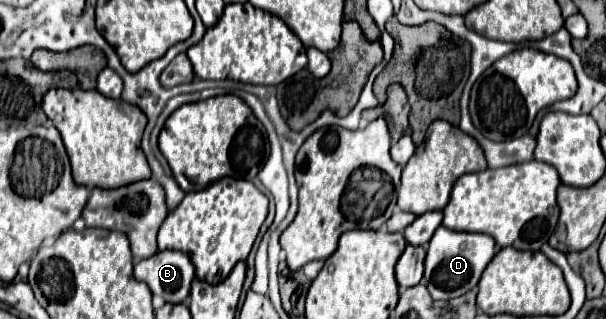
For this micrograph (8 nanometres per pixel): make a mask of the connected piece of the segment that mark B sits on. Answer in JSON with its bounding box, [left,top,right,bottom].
[134,251,194,303]

